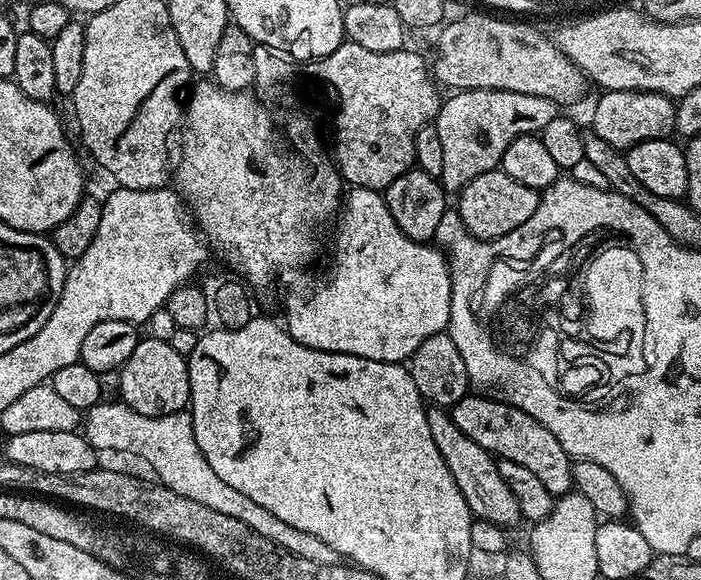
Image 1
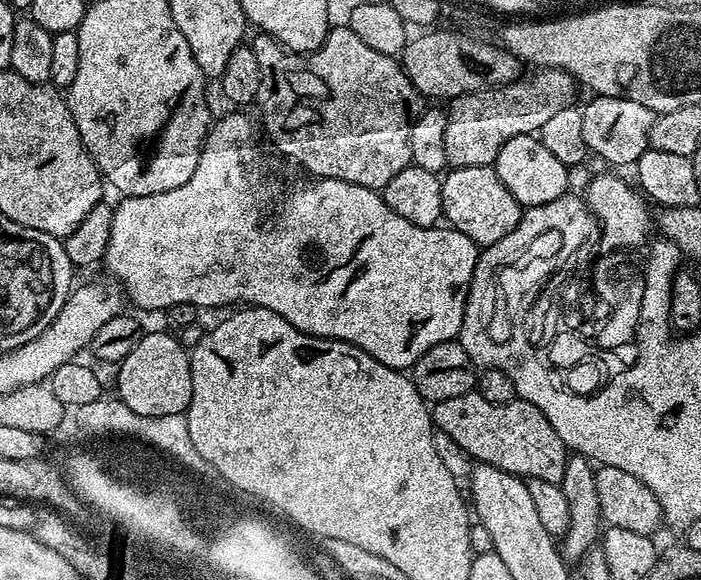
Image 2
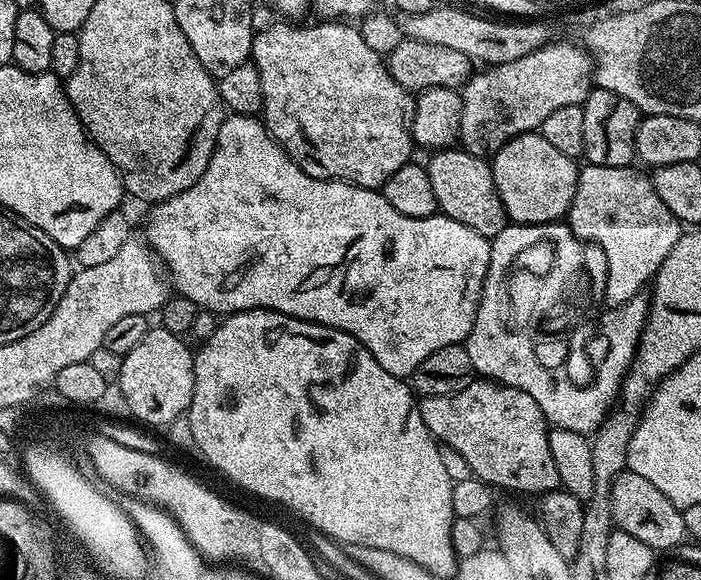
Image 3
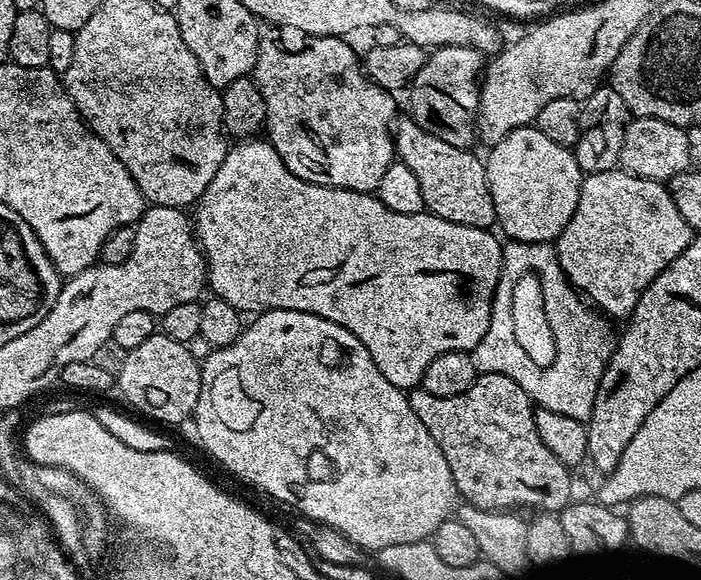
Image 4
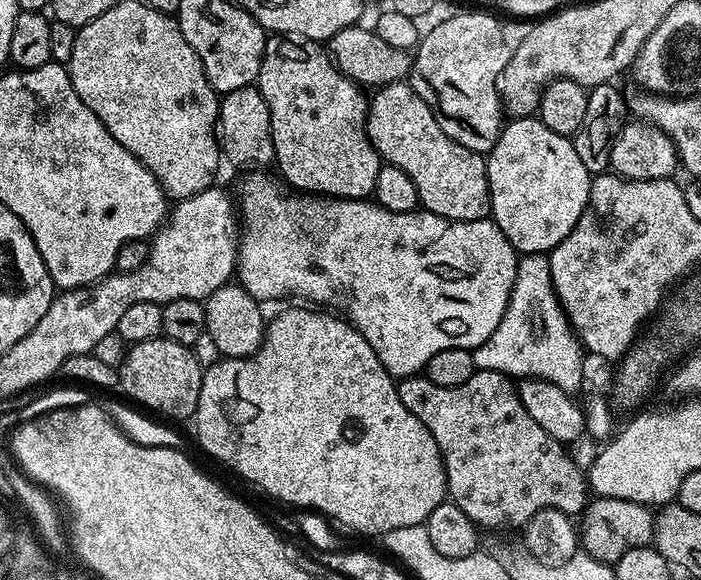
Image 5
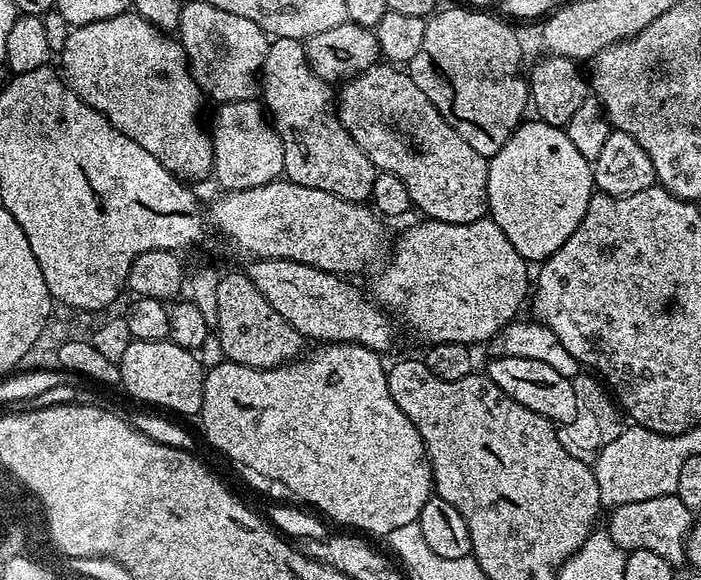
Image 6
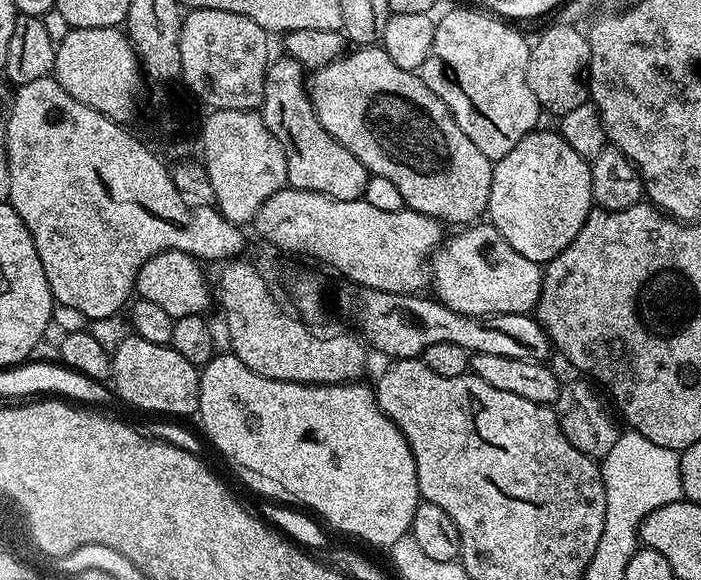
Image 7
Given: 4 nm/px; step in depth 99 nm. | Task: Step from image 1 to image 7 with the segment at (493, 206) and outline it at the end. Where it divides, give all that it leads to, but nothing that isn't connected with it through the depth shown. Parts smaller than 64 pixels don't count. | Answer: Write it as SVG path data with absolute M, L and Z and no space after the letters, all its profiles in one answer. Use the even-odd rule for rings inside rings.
M360 46L352 51L356 52L345 51L334 62L315 69L311 73L310 95L314 110L318 114L318 122L322 122L322 126L328 133L338 142L342 142L342 146L346 146L346 150L350 150L350 154L354 154L354 158L358 158L358 162L362 162L362 166L369 174L394 182L395 188L402 194L405 205L412 211L433 216L435 220L439 220L445 225L468 226L479 221L487 213L490 202L493 161L489 160L486 154L482 154L482 150L478 150L478 146L474 146L474 142L470 142L470 138L466 138L466 134L462 134L462 126L458 126L458 122L454 122L446 102L442 102L442 98L438 98L438 94L434 94L434 90L430 90L430 86L426 86L426 82L422 82L416 72L407 72L402 70L402 66L394 66L394 62L390 62L390 54L386 54L383 47L380 46Z

